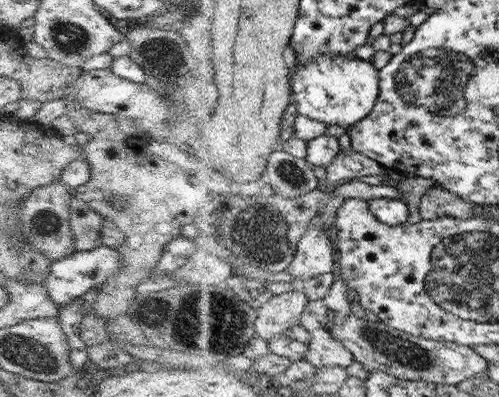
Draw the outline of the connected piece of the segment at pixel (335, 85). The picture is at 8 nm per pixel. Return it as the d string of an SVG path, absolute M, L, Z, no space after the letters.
M323 54L307 64L295 63L292 59L293 100L299 115L320 120L328 125L339 125L346 130L367 120L379 104L381 74L372 61L354 55Z

